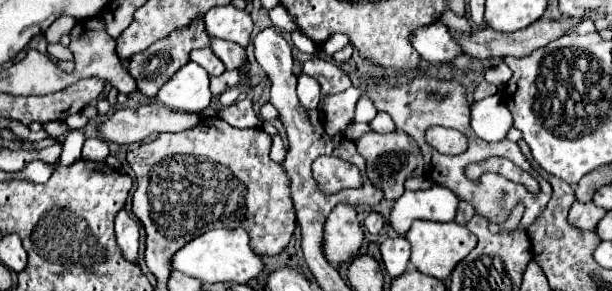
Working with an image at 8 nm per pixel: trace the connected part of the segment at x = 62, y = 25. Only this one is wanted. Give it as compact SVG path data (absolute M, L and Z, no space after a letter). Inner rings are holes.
M59 17L47 31L45 31L45 39L47 43L59 43L59 39L69 33L73 29L77 21L73 21L73 17Z

